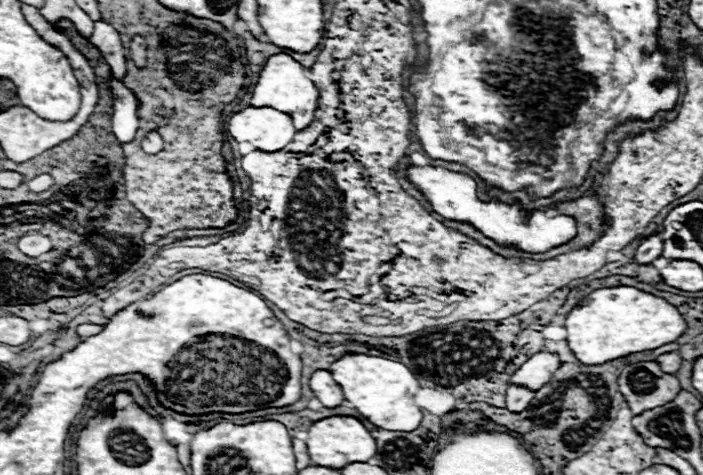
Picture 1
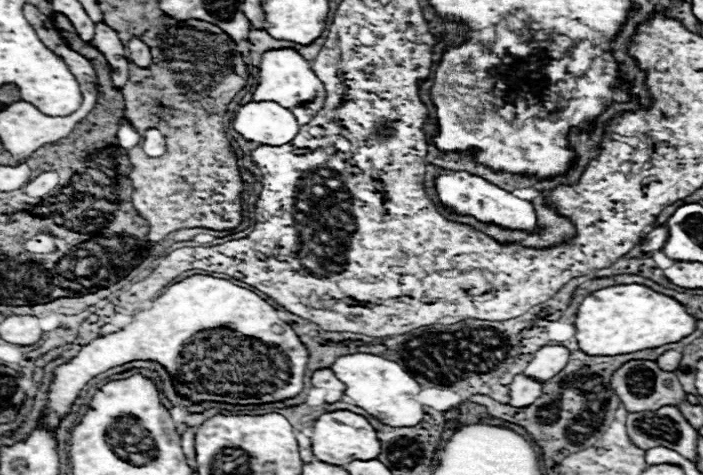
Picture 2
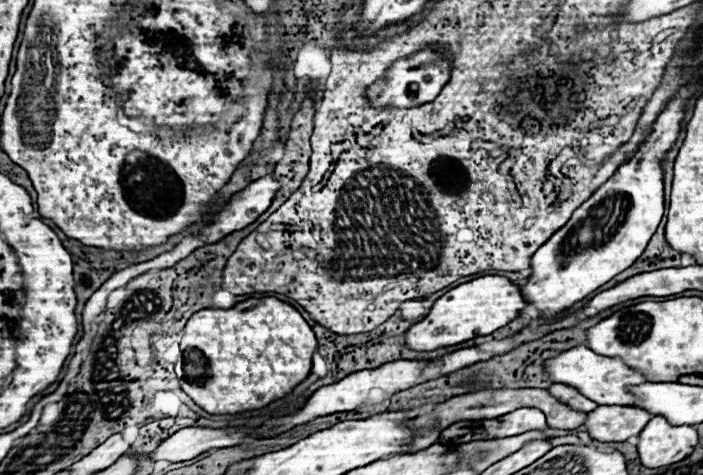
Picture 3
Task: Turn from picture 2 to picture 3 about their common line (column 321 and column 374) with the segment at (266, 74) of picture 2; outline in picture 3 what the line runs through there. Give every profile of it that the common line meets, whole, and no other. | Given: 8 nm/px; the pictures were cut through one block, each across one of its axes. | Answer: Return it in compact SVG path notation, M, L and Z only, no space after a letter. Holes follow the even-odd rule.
M426 46L424 50L418 50L408 58L398 58L394 66L386 70L384 78L378 78L376 82L372 82L372 86L368 86L366 98L370 100L372 108L378 108L378 110L412 108L412 106L422 106L426 102L432 102L450 78L450 70L452 70L450 64L452 64L452 58L446 58L446 54L442 54L440 50Z

